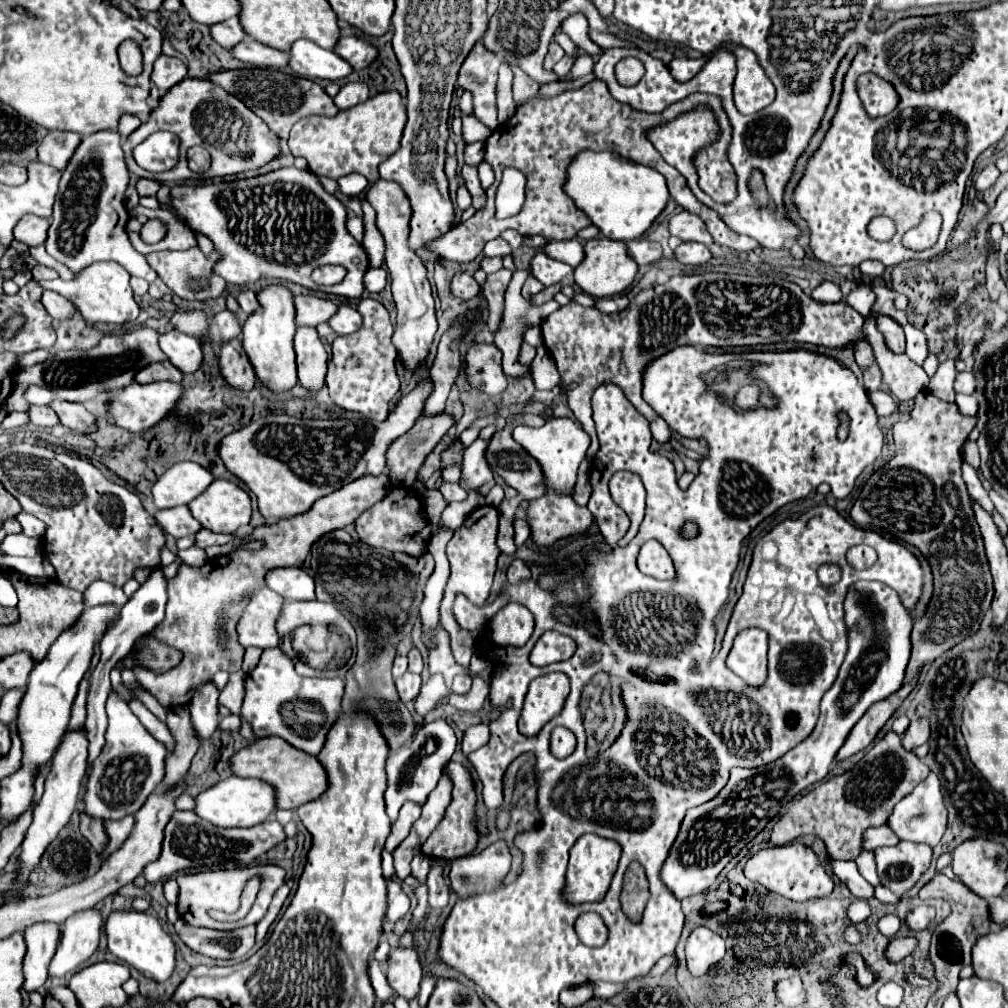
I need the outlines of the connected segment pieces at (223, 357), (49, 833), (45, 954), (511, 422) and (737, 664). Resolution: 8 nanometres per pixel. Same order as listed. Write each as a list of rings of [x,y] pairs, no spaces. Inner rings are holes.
[[[234,338],[230,342],[226,342],[220,348],[220,372],[224,376],[224,380],[238,390],[250,392],[256,386],[256,374],[252,370],[252,364],[246,356],[246,352],[242,350],[242,342],[240,338]]]
[[[80,726],[76,730],[68,730],[62,736],[62,742],[56,750],[56,754],[50,760],[50,772],[46,774],[46,782],[44,782],[44,794],[40,798],[40,802],[34,808],[34,820],[24,836],[22,842],[22,868],[20,868],[20,880],[28,880],[30,870],[38,864],[38,858],[42,856],[42,852],[46,850],[46,846],[56,838],[56,834],[68,824],[72,812],[78,806],[78,798],[80,798],[80,782],[86,774],[86,756],[88,756],[88,738],[86,738],[86,728]]]
[[[32,924],[24,930],[28,952],[24,958],[24,990],[38,990],[48,978],[48,964],[58,944],[58,924]]]
[[[520,414],[516,418],[508,418],[506,420],[506,426],[502,430],[498,430],[490,442],[488,442],[488,448],[486,448],[486,460],[488,460],[488,466],[490,470],[500,476],[510,488],[514,488],[520,496],[520,500],[532,500],[532,498],[538,498],[544,494],[544,486],[542,486],[542,472],[540,472],[540,466],[538,462],[522,448],[518,446],[514,440],[512,440],[512,428],[518,426],[518,424],[528,424],[528,426],[542,426],[544,420],[540,420],[540,416],[536,414]]]
[[[742,630],[734,638],[734,646],[726,658],[726,666],[748,686],[758,688],[766,680],[766,650],[768,634],[764,630]]]

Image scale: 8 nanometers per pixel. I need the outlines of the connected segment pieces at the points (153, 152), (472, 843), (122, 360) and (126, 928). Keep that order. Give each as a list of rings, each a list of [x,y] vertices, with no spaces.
[[[156,132],[134,148],[136,162],[148,172],[164,172],[176,166],[180,156],[180,140],[172,132]]]
[[[446,764],[444,774],[450,776],[452,780],[452,800],[444,812],[444,820],[434,828],[434,832],[428,836],[428,840],[422,844],[422,854],[428,858],[452,858],[452,856],[464,856],[470,850],[476,848],[478,834],[474,826],[474,784],[468,774],[468,770],[462,764]]]
[[[140,328],[126,334],[110,334],[104,336],[94,348],[90,350],[64,350],[50,356],[46,362],[22,368],[16,374],[18,392],[24,392],[30,384],[40,384],[50,388],[60,400],[68,402],[88,402],[102,394],[112,394],[118,388],[128,386],[134,382],[134,374],[144,368],[146,364],[166,360],[162,350],[158,348],[158,332],[152,328]]]
[[[114,910],[106,920],[106,936],[108,936],[108,950],[118,960],[126,962],[128,966],[134,966],[140,974],[156,982],[164,982],[170,978],[174,970],[176,948],[172,938],[162,930],[160,922],[154,916],[136,910]]]

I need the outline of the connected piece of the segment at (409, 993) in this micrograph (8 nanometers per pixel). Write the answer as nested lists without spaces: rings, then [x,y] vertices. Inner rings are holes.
[[[394,948],[386,960],[386,978],[398,996],[412,1000],[420,992],[422,968],[414,948]]]

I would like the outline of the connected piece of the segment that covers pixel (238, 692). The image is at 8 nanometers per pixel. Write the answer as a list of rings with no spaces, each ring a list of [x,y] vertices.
[[[238,670],[230,674],[229,681],[219,695],[219,704],[225,706],[232,714],[240,715],[245,696],[244,683],[246,674]]]

